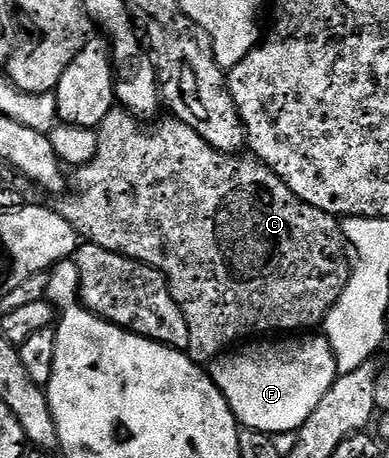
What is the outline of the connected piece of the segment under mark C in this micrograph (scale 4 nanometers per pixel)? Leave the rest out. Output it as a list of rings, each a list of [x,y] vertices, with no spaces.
[[[114,106],[109,111],[107,118],[103,118],[100,128],[96,129],[97,153],[95,158],[91,162],[87,162],[83,168],[76,169],[77,189],[74,192],[66,191],[58,199],[62,200],[55,204],[55,211],[63,218],[67,218],[67,222],[71,222],[71,226],[82,241],[95,246],[103,246],[103,250],[118,252],[132,260],[141,260],[164,274],[165,281],[169,283],[169,288],[173,292],[173,297],[177,299],[177,305],[187,318],[187,326],[191,334],[187,355],[196,364],[208,365],[218,356],[230,351],[238,342],[249,338],[244,338],[244,336],[249,336],[252,332],[297,334],[302,330],[320,329],[324,325],[327,314],[333,309],[335,302],[339,302],[343,290],[349,285],[351,252],[347,247],[345,235],[341,233],[338,217],[329,216],[323,210],[310,204],[302,204],[301,199],[266,164],[249,154],[245,154],[246,156],[229,155],[226,152],[218,152],[207,141],[204,141],[191,126],[185,125],[181,120],[176,118],[161,120],[148,132],[136,119],[140,120],[132,111],[124,112],[121,106]]]

